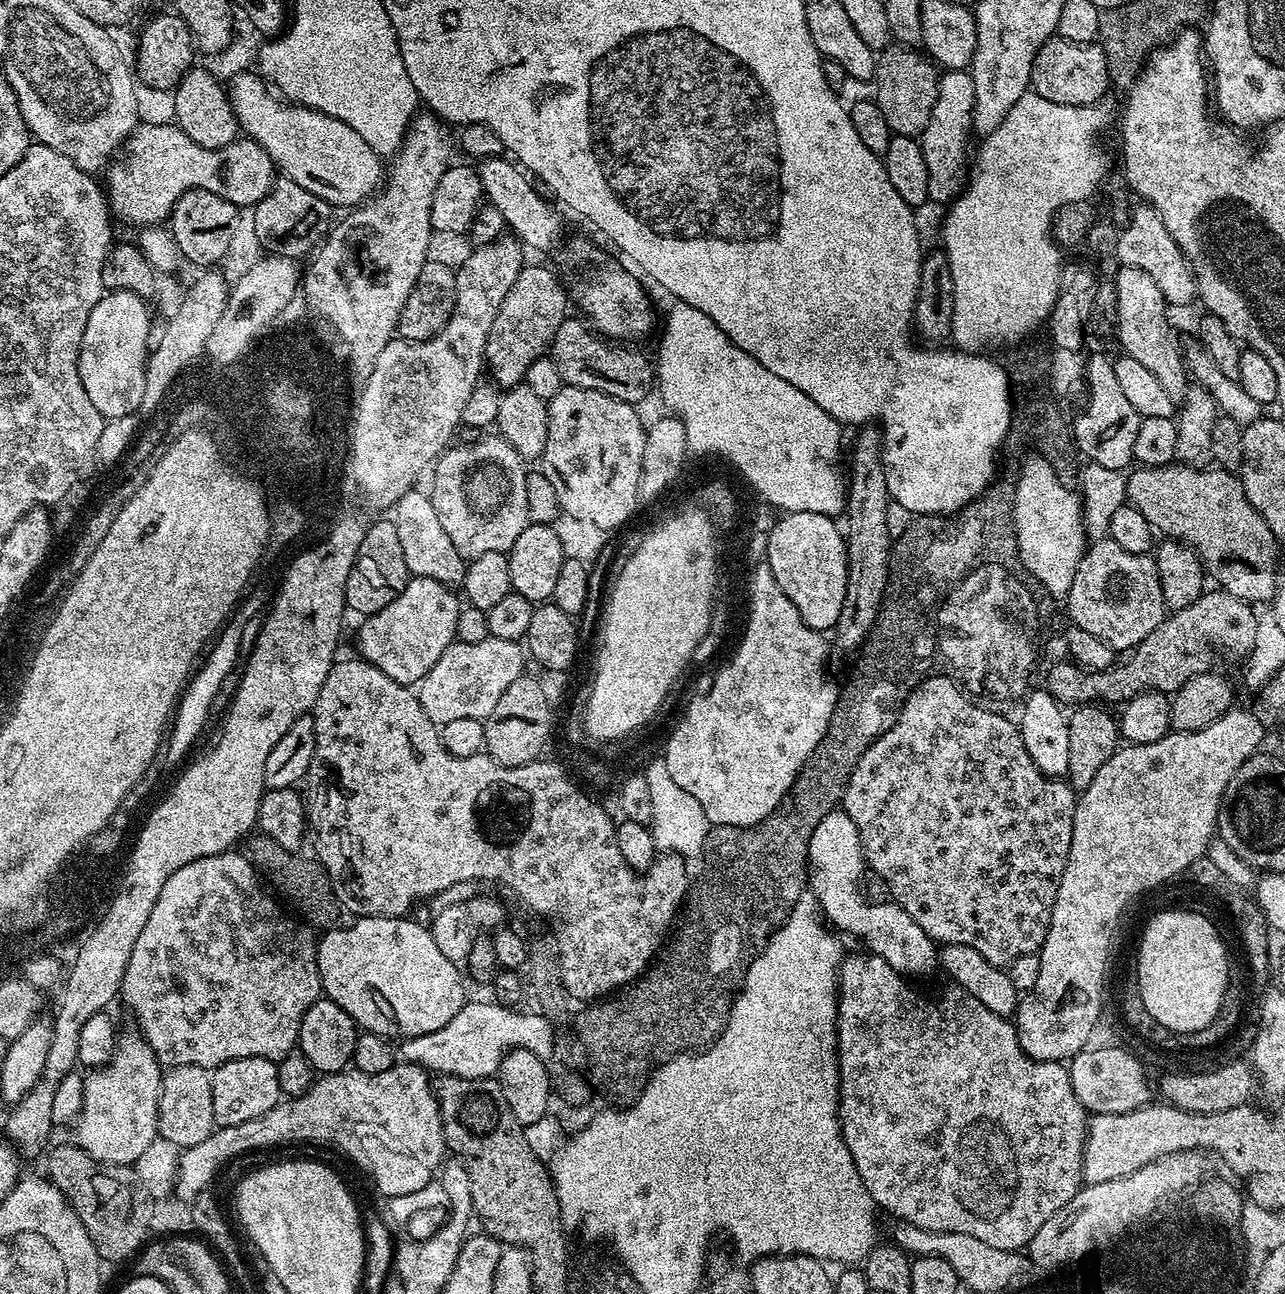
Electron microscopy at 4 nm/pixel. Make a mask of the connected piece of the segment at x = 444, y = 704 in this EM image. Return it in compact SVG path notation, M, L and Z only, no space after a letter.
M489 636L482 642L454 642L420 680L418 695L422 710L426 710L437 726L454 722L454 718L484 720L492 713L494 706L498 706L498 698L506 694L506 686L525 675L524 660L525 649L514 640Z

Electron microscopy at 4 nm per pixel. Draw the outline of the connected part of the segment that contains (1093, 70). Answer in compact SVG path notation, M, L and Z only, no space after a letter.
M1059 34L1047 40L1032 63L1031 91L1062 106L1099 104L1110 89L1108 59L1099 43L1079 44L1064 40Z

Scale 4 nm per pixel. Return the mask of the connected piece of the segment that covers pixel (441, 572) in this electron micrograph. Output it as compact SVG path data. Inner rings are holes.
M413 488L404 494L397 504L393 505L392 519L401 541L407 570L412 576L432 577L451 588L463 583L466 562L447 537L446 530L434 511L432 499L425 491L422 493L418 488Z

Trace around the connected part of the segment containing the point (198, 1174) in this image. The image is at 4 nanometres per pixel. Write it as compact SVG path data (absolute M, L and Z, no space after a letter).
M397 1062L382 1074L345 1070L324 1074L305 1096L281 1099L266 1114L238 1126L217 1127L198 1146L180 1153L177 1198L193 1201L227 1160L255 1148L276 1148L295 1140L329 1144L345 1152L381 1192L381 1197L412 1194L434 1180L446 1160L446 1145L433 1077L419 1064Z

